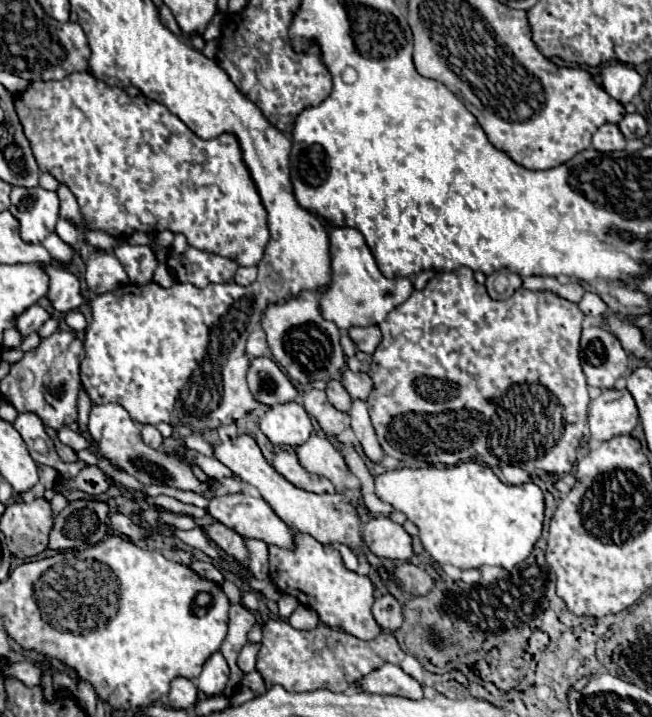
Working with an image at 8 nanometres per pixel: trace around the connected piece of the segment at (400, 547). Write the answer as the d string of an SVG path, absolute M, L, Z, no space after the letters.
M378 515L364 525L364 543L376 557L408 561L412 557L412 537L390 517Z

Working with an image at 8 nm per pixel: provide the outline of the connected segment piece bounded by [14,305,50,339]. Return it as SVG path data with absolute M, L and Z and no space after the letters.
M32 305L30 309L26 309L18 319L16 319L16 329L18 329L18 333L22 335L22 339L26 339L28 335L32 335L32 333L36 333L42 325L44 325L44 321L48 319L50 315L40 307L40 305Z

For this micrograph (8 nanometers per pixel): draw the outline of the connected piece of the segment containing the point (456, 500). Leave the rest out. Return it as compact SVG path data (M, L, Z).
M474 461L460 463L456 467L420 467L420 469L394 469L376 477L376 495L390 503L396 511L402 511L420 529L420 541L424 549L436 559L438 565L454 565L458 569L476 569L480 565L500 565L512 569L524 561L542 533L544 521L544 497L538 485L506 485L486 465Z

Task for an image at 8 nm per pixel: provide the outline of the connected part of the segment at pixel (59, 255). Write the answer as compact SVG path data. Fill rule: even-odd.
M50 233L46 239L44 239L44 247L48 249L48 253L60 261L60 263L70 263L72 259L72 247L66 245L56 233Z

